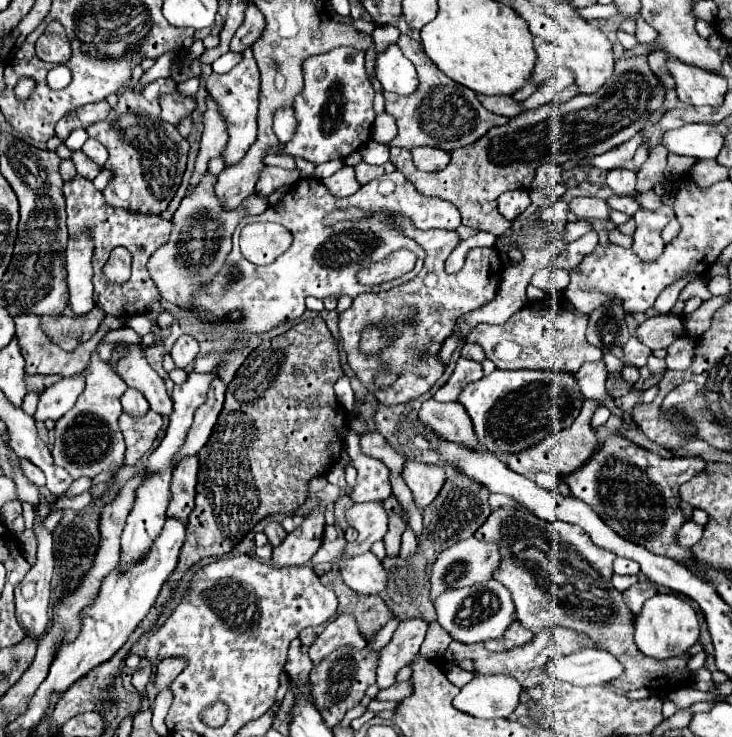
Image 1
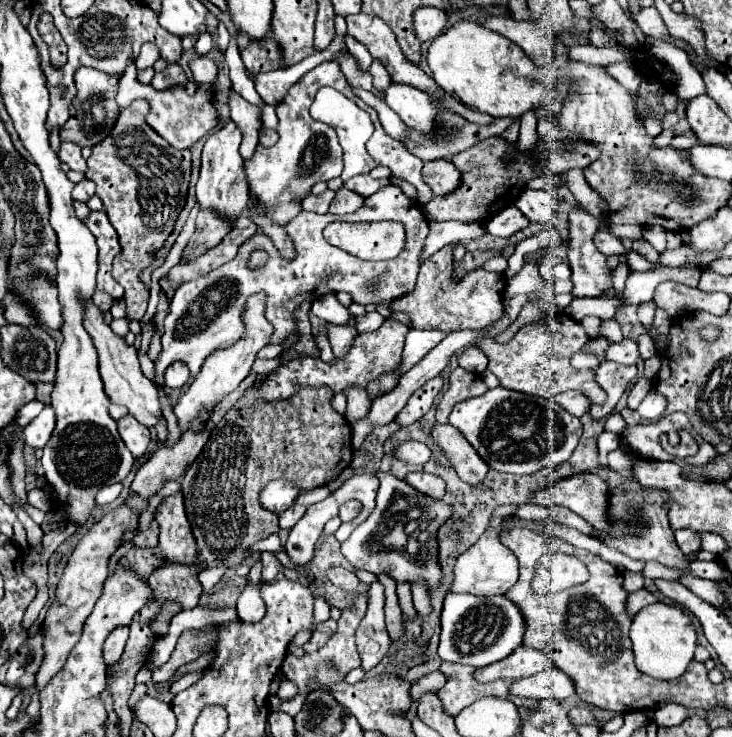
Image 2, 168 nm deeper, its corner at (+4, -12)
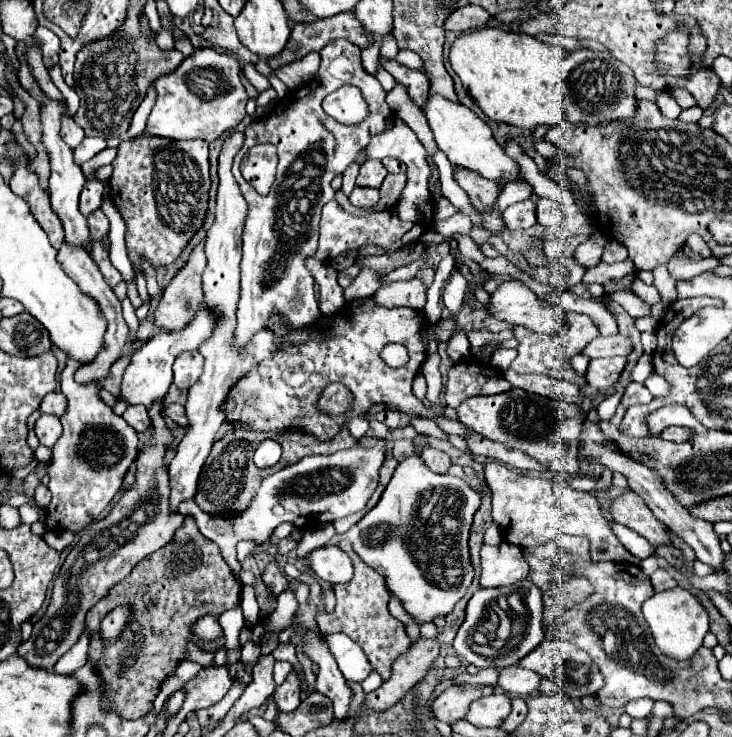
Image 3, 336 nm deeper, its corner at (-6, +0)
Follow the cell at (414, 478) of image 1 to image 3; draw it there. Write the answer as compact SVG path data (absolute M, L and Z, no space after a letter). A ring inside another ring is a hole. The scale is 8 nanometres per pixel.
M425 448L421 452L421 458L423 462L429 466L431 472L437 472L437 474L447 474L451 462L449 462L449 456L441 450L435 450L435 448Z

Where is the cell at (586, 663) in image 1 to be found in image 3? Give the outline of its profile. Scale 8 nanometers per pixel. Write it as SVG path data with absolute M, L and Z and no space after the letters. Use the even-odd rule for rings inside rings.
M511 666L507 670L501 670L499 674L499 686L511 696L535 694L539 690L539 684L541 684L541 676L537 676L537 672L531 670Z

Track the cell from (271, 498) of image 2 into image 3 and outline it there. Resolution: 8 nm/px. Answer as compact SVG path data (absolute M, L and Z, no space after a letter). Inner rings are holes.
M385 442L371 446L371 448L363 448L361 444L355 444L353 448L339 450L331 456L305 456L297 464L285 466L279 472L269 474L261 482L259 494L253 498L249 508L237 518L225 520L225 518L209 516L193 500L185 500L183 504L179 504L179 512L183 516L191 514L197 520L197 526L203 532L203 536L213 540L221 548L221 554L223 554L225 562L229 564L235 580L239 580L239 586L243 586L241 564L237 562L237 556L235 556L235 544L239 540L249 538L249 540L255 540L257 544L261 544L281 522L289 520L297 528L309 530L319 524L335 522L337 518L363 510L363 508L355 508L353 500L371 498L371 494L377 488L379 468L381 468L383 460L385 460Z

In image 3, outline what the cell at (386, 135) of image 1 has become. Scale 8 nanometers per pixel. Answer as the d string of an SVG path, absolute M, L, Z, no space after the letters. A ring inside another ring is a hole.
M387 36L387 38L383 40L383 46L381 46L381 56L383 56L383 58L395 58L397 52L399 52L399 48L397 48L397 44L395 44L395 38L393 38L393 36Z

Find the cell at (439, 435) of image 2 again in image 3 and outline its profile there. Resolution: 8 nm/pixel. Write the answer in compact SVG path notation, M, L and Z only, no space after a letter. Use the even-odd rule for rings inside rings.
M493 460L485 462L485 480L493 492L493 520L499 524L501 534L507 542L517 544L521 548L545 544L553 540L557 534L583 534L591 540L591 552L599 552L599 560L611 562L639 562L609 530L607 520L601 516L599 502L595 496L587 492L577 492L569 488L565 482L551 482L539 478L527 478L517 474L505 464Z

